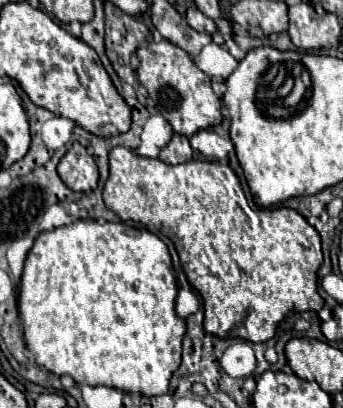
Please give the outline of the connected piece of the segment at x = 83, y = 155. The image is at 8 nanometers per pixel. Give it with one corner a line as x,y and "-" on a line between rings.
73,143
71,149
65,153
65,157
57,165
57,173
73,191
93,191
97,189
99,171
95,165
95,159
87,153
87,149
81,143

